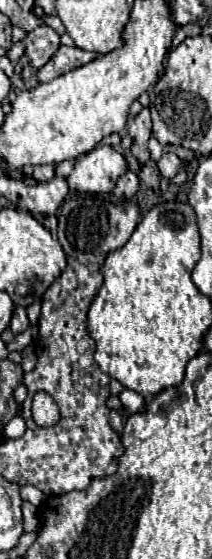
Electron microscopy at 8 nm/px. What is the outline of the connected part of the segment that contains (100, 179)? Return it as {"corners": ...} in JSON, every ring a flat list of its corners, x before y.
{"corners":[[99,144,77,158,73,172,67,178,69,190,107,194,115,188,115,182,123,172,127,172,125,158,111,146]]}

